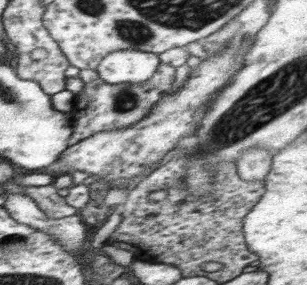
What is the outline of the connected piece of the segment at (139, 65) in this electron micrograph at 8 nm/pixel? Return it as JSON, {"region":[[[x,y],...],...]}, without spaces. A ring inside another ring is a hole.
{"region":[[[115,50],[105,55],[96,70],[108,84],[140,84],[154,76],[161,63],[158,55],[141,50]]]}

